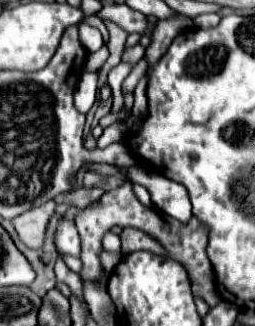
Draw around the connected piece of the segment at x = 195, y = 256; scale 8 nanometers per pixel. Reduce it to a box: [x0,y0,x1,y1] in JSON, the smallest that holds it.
[76,181,220,307]

